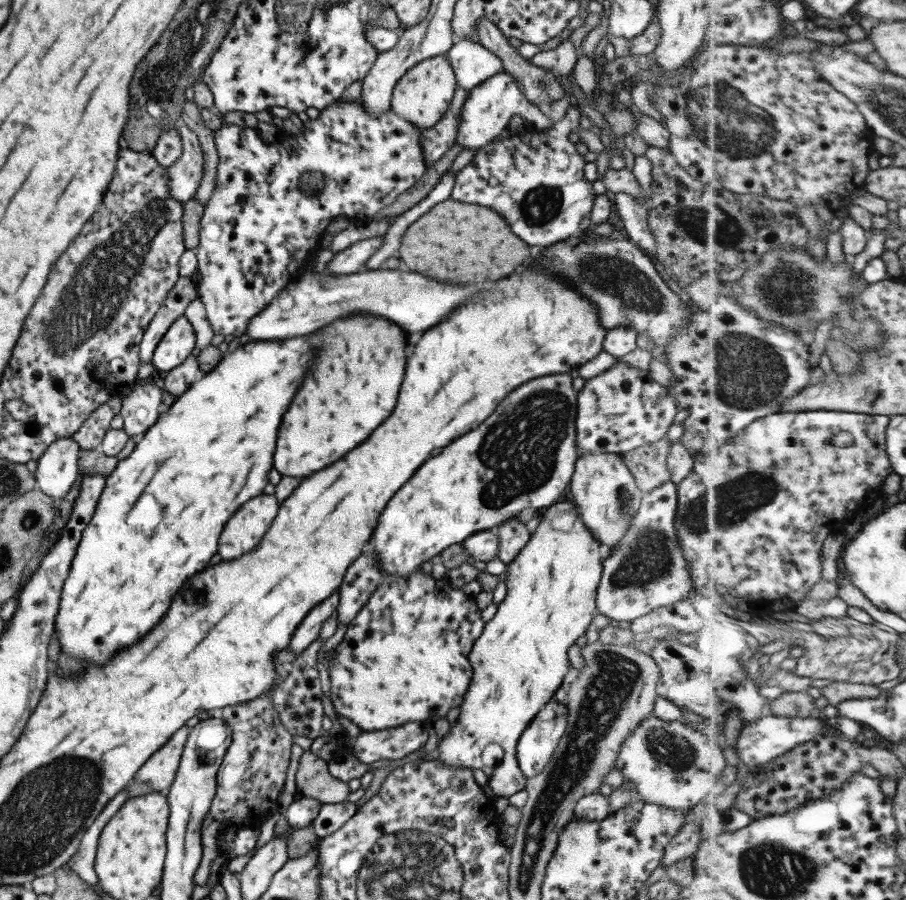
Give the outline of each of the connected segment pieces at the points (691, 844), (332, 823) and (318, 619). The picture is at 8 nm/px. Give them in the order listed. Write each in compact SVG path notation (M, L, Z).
M688 822L681 826L679 830L671 837L669 844L665 846L663 856L660 860L660 866L665 869L666 866L693 856L694 852L698 850L700 840L700 830L704 824L698 822Z
M347 800L338 803L322 803L317 816L310 821L310 828L318 838L335 832L356 813L357 809L353 803Z
M335 591L325 601L315 605L297 625L286 648L297 656L308 644L311 644L311 641L317 639L321 624L327 618L334 616L338 601L338 594Z

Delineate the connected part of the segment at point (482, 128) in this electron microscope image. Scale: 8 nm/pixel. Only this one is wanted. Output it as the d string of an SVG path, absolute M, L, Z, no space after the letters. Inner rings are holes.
M505 71L489 76L487 80L483 80L483 82L467 91L468 95L461 108L461 122L454 140L462 149L473 149L477 152L482 146L491 143L495 136L502 130L507 129L507 122L513 115L519 115L528 124L541 130L545 130L552 125L549 117L546 116L545 109L529 105L517 90L514 78Z

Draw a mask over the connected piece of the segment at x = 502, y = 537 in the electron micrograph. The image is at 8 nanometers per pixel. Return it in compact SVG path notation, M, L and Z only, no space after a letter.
M516 518L499 524L494 530L498 538L496 557L505 565L527 544L530 534Z

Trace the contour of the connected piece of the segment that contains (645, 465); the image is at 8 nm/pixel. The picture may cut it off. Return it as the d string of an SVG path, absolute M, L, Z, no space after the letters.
M660 438L653 444L645 444L630 453L623 453L621 462L629 470L637 489L645 494L657 486L670 481L666 468L666 457L670 444L665 438Z

